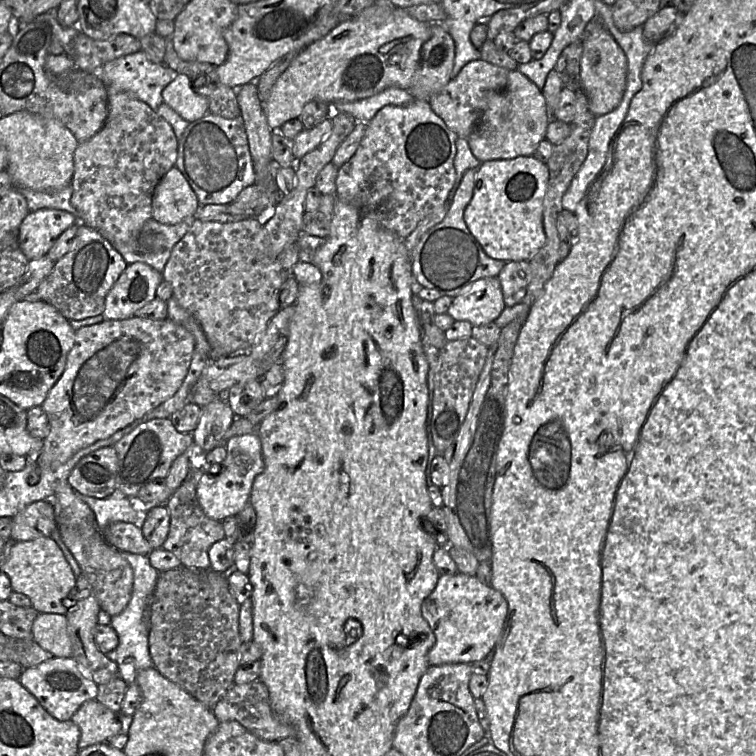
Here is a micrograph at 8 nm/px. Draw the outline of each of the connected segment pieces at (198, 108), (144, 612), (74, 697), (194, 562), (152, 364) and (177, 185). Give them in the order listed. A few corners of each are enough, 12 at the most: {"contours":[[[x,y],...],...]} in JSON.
{"contours":[[[179,74],[163,103],[187,122],[209,113],[209,101]],[[120,552],[132,568],[130,601],[111,617],[119,643],[106,656],[135,684],[154,667],[149,605],[160,571],[148,555]],[[72,657],[23,670],[19,682],[58,721],[98,684]],[[198,473],[165,503],[162,548],[188,568],[210,569],[209,549],[226,536],[196,495]],[[133,316],[76,330],[41,405],[55,470],[173,397],[194,335]],[[172,167],[154,190],[152,218],[190,221],[199,206]]]}

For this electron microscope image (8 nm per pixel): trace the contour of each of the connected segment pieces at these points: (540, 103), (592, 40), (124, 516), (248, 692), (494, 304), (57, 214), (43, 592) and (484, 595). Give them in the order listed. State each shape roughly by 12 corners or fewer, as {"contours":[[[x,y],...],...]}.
{"contours":[[[508,75],[502,111],[467,142],[480,163],[532,156],[549,114],[541,90]],[[602,29],[583,40],[581,89],[589,109],[612,111],[627,59]],[[75,491],[100,532],[109,524],[141,527],[149,509],[117,493],[96,498]],[[260,680],[234,684],[212,708],[265,741],[295,738]],[[496,277],[453,298],[448,315],[473,326],[505,308]],[[64,210],[29,212],[19,246],[40,258],[67,228],[80,221]],[[51,536],[14,542],[2,571],[37,612],[66,615],[77,577]],[[439,575],[421,603],[429,665],[495,648],[508,603],[475,575]]]}

